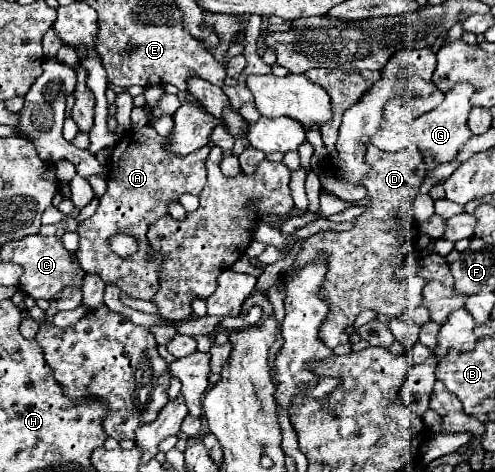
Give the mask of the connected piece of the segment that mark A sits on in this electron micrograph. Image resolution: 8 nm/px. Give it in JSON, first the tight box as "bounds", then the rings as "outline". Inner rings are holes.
{"bounds":[77,126,209,300],"outline":[[[145,126],[137,132],[129,130],[125,136],[121,136],[109,158],[107,192],[99,200],[97,212],[77,228],[77,260],[81,268],[85,272],[99,274],[105,284],[119,286],[131,298],[151,300],[157,290],[158,269],[162,258],[149,258],[150,246],[145,232],[151,222],[159,220],[159,216],[167,212],[169,200],[177,200],[185,192],[199,196],[207,182],[205,160],[209,156],[209,150],[209,146],[203,146],[195,150],[195,154],[175,158],[163,150],[163,138],[151,126]],[[115,234],[131,234],[137,240],[137,252],[128,258],[116,255],[109,248],[109,238]]]}

